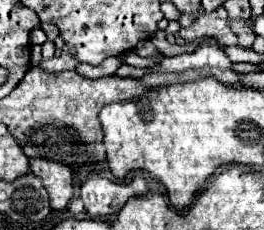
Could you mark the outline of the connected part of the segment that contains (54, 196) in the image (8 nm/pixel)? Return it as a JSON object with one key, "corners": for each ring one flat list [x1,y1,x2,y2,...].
{"corners":[[33,159,31,161,31,171,41,177,43,187,49,193,51,207,55,211,61,211,67,207,69,199,73,197,73,175,67,165,59,165,55,161,47,159]]}

